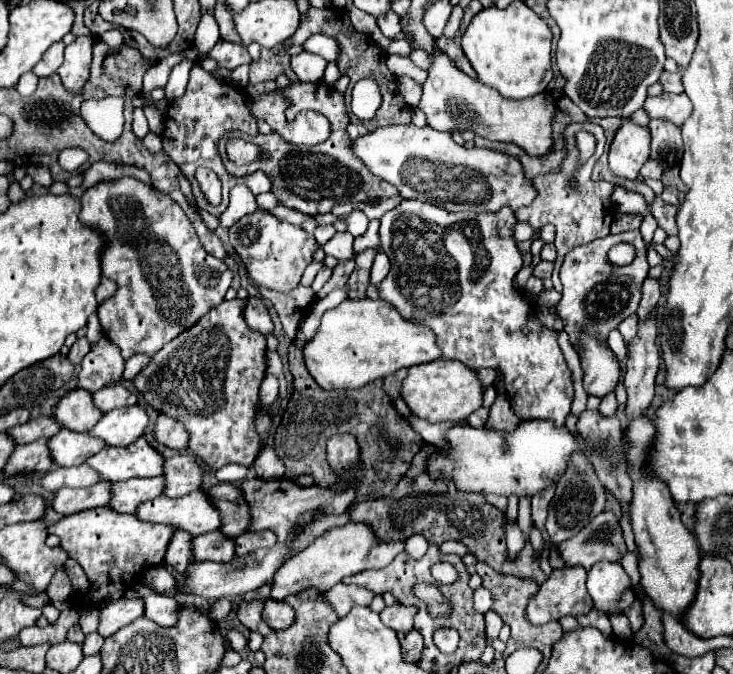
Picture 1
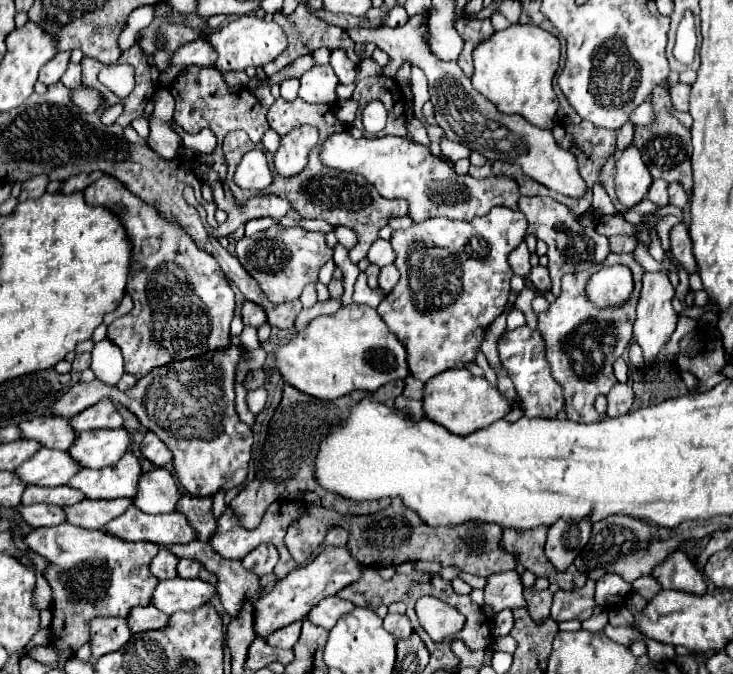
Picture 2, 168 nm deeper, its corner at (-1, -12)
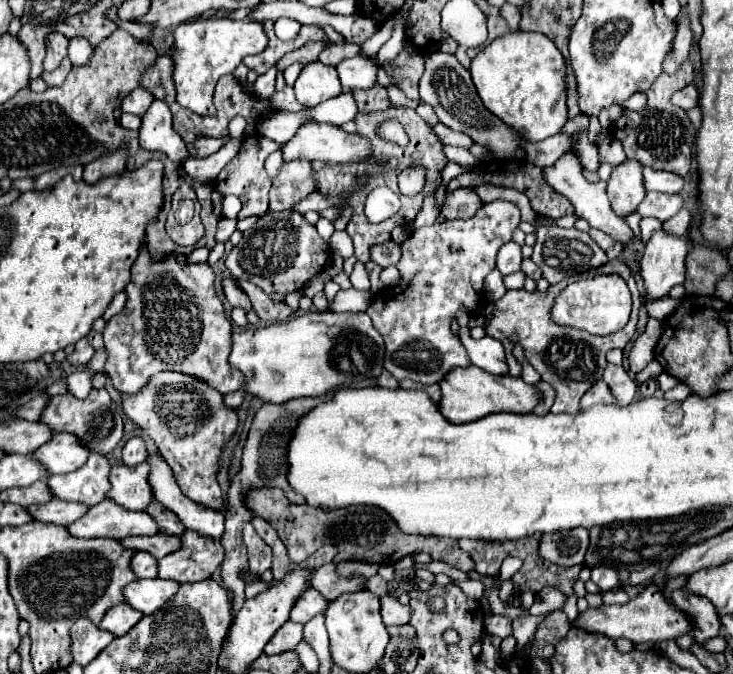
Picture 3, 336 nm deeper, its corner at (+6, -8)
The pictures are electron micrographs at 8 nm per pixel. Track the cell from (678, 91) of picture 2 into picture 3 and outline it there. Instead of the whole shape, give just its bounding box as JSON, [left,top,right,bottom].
[671,84,699,110]

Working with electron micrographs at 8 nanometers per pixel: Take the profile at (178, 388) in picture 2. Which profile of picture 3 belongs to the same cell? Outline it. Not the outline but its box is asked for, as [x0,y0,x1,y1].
[123,372,237,512]

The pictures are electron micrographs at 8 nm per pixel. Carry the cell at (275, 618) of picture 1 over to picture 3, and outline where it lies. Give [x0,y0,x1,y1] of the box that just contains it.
[265,622,303,654]

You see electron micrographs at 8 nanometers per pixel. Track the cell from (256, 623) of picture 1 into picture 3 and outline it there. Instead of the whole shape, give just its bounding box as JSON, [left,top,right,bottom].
[119,534,181,560]

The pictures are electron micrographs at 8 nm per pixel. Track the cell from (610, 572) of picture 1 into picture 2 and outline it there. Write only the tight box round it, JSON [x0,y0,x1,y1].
[596,574,632,606]

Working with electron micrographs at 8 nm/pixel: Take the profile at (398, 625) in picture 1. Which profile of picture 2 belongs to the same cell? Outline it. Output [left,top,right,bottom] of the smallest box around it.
[384,614,414,638]

